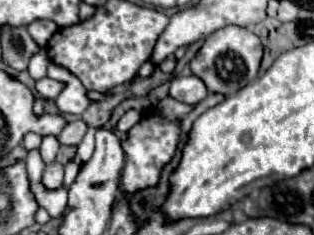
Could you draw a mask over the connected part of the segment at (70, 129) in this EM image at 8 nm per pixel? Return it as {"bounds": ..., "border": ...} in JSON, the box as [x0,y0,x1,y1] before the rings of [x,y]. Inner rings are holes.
{"bounds":[57,121,87,145],"border":[[[73,121],[63,129],[63,133],[57,135],[57,139],[61,145],[77,145],[83,139],[85,131],[87,131],[87,125],[83,121]]]}

